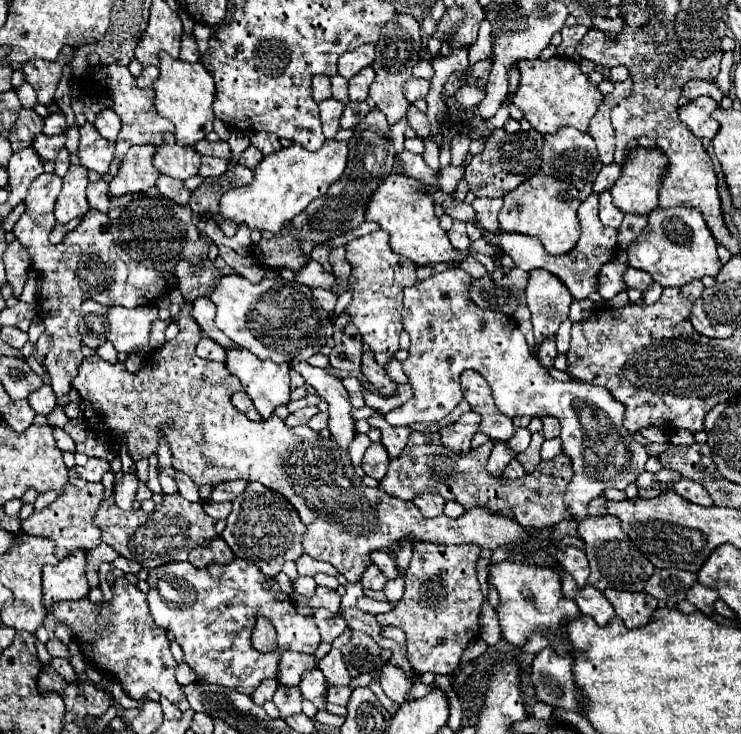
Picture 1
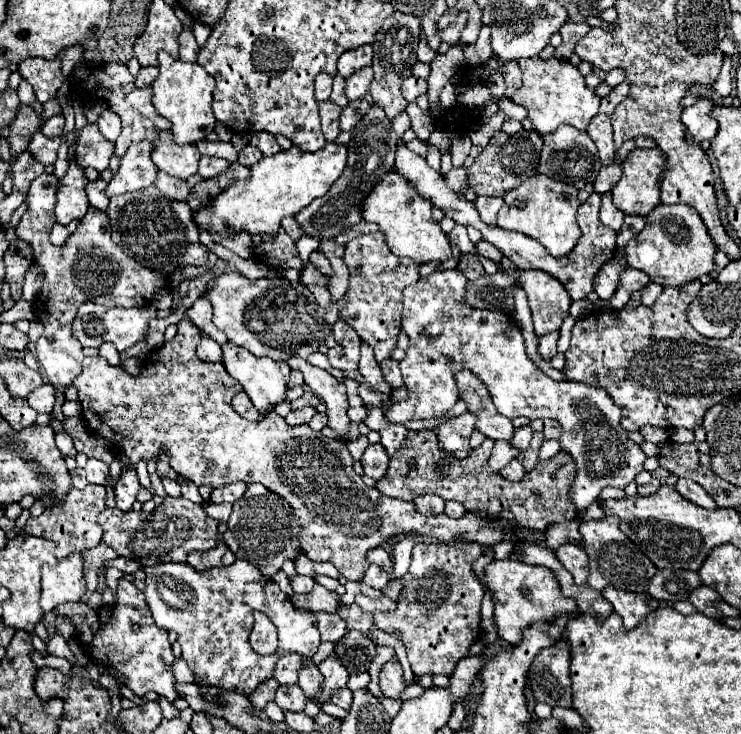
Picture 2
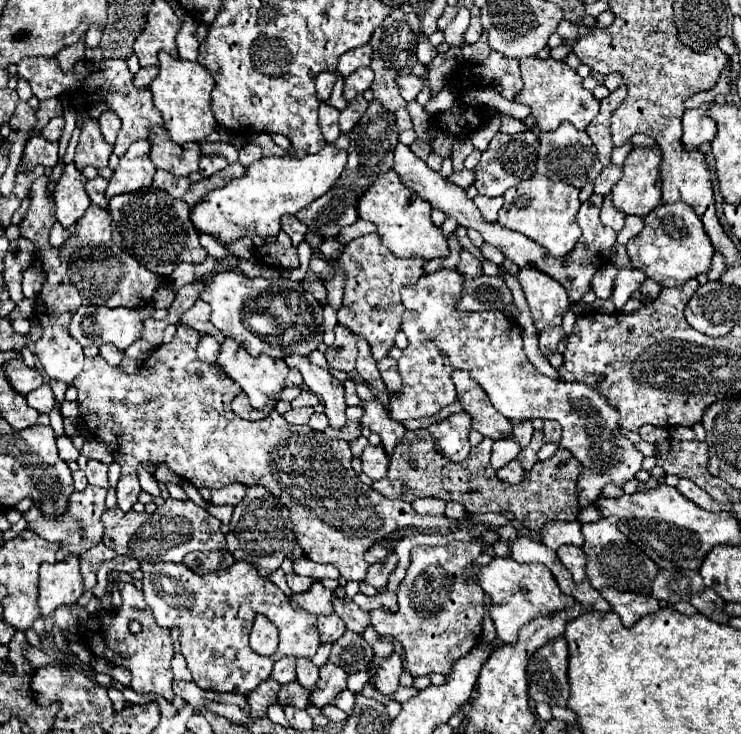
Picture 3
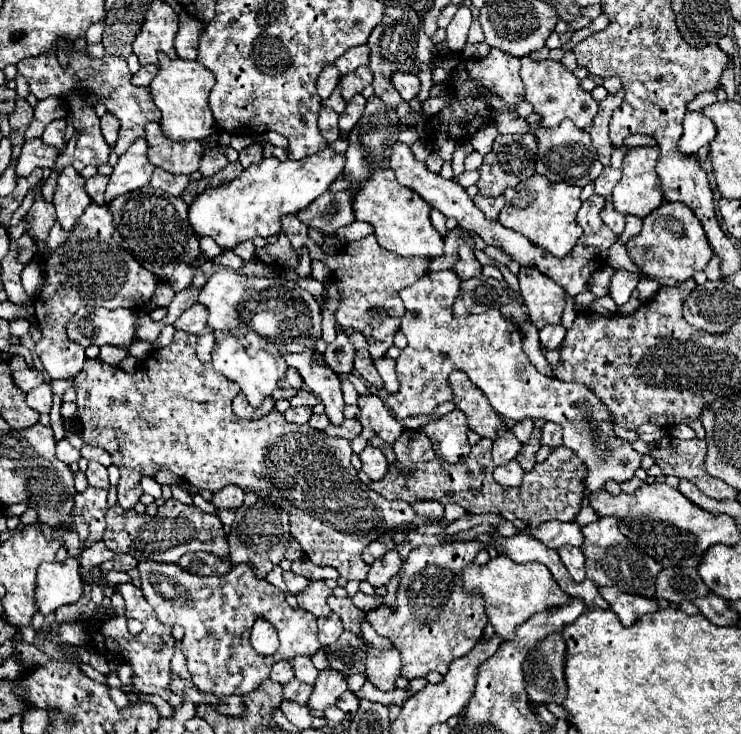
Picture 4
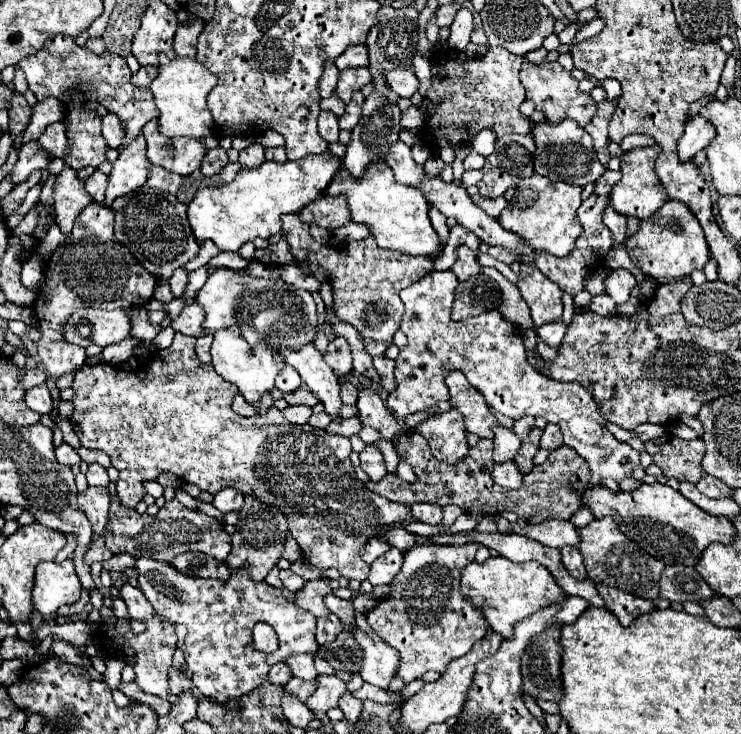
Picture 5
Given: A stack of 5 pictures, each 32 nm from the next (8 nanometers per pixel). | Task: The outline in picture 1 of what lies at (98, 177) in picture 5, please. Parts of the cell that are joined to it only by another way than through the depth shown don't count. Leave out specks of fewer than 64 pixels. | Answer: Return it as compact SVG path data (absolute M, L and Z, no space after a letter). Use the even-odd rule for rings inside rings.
M98 180L98 182L90 182L88 184L88 202L90 202L90 208L96 208L100 212L108 212L108 184L104 180Z

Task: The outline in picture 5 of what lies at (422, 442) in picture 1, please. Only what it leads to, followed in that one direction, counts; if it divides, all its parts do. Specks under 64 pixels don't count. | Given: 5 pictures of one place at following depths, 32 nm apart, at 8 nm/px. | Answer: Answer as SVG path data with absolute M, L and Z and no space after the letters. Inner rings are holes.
M404 432L400 442L398 442L398 452L406 456L406 460L412 464L418 482L408 484L400 480L396 474L386 474L380 482L366 482L366 486L376 492L378 496L384 496L390 502L406 504L412 506L416 502L424 504L456 504L464 508L472 516L498 516L506 510L514 512L518 518L528 520L530 524L540 524L544 520L570 520L570 516L580 508L580 500L564 488L568 480L576 484L576 488L588 488L590 484L590 468L584 458L576 454L576 450L568 446L560 446L556 452L550 452L548 460L542 466L532 468L530 474L524 476L524 484L518 490L508 490L498 486L490 472L492 472L492 440L478 440L474 448L468 450L466 458L456 462L456 464L446 464L446 462L436 462L430 454L428 442L422 436L416 436L416 432Z

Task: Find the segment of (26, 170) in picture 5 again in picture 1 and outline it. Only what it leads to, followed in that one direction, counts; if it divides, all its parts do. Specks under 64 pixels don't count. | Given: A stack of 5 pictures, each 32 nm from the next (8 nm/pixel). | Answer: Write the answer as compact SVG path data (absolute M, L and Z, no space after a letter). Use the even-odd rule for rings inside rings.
M38 134L32 142L32 148L34 152L38 154L38 158L42 162L54 162L56 160L56 154L58 150L64 146L66 142L66 136L60 134L60 136L44 136L44 134Z

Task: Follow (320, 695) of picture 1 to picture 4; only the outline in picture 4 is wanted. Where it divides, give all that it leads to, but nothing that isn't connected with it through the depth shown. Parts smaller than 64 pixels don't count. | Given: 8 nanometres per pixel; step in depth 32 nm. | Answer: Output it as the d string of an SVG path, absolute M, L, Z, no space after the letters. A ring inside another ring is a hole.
M294 656L290 660L292 668L294 668L294 674L298 680L306 682L306 684L314 684L316 682L316 676L318 676L318 670L314 668L312 660L308 656Z

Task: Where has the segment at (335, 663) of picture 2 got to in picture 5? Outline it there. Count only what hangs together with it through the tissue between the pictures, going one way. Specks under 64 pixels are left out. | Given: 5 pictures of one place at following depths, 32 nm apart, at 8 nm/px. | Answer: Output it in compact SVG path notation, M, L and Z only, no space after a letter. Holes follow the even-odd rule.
M318 676L318 690L306 700L312 712L328 712L338 706L340 696L346 692L346 684L338 676Z

